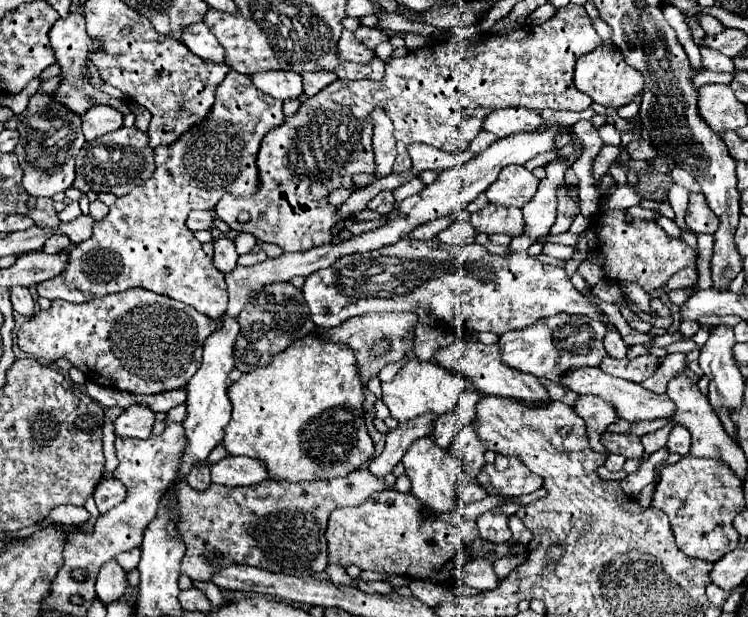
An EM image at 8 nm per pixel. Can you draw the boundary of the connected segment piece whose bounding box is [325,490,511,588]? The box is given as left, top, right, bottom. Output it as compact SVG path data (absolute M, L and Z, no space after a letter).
M383 490L371 496L361 506L333 510L329 516L325 538L329 542L329 564L339 564L343 568L355 564L361 570L397 574L397 576L423 580L445 588L463 586L463 582L459 580L459 572L465 568L469 560L483 558L485 550L493 550L495 554L493 560L503 558L511 552L511 544L491 544L489 540L483 540L479 536L477 524L465 520L461 506L457 506L455 512L449 512L443 516L435 516L435 514L427 516L427 512L423 512L423 504L419 504L419 500L415 500L413 494L401 494L397 490Z

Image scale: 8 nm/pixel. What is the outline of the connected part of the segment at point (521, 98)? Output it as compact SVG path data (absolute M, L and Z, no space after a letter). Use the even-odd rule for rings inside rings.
M569 4L565 8L559 8L557 14L545 24L525 26L507 36L479 34L463 42L437 40L429 46L409 52L403 58L391 58L385 68L385 78L381 82L335 80L335 84L329 84L317 96L303 96L297 114L287 118L281 126L277 126L263 138L257 154L259 192L255 192L255 196L223 196L215 206L215 212L231 230L249 232L261 242L277 244L283 252L301 252L327 244L333 240L331 228L341 222L337 206L331 206L327 202L327 196L339 188L357 190L351 178L361 172L375 174L371 146L371 112L375 108L383 108L395 126L393 134L397 140L397 160L393 172L409 172L411 160L407 154L407 146L411 142L431 144L443 152L463 152L481 132L485 116L493 110L523 106L529 110L551 108L581 112L589 108L593 100L573 86L573 72L579 56L585 56L585 52L591 52L599 46L605 46L605 42L593 30L591 18L587 16L585 8ZM243 210L251 214L251 222L247 224L237 222L237 214Z

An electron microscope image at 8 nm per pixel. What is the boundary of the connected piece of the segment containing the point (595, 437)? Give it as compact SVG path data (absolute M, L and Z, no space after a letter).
M579 396L579 400L575 402L575 412L585 420L587 424L587 430L589 430L589 444L593 450L601 452L601 454L607 454L603 448L601 448L601 442L599 442L599 436L607 430L607 426L615 420L619 420L615 408L611 404L607 404L603 398L599 396Z

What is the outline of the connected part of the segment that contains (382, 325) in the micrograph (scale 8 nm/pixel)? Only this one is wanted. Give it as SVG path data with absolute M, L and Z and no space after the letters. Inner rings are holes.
M399 312L399 314L369 314L369 316L359 316L359 318L351 318L347 322L343 322L337 328L329 328L329 330L317 330L317 336L333 340L333 342L343 342L349 344L351 350L355 352L357 358L357 368L361 372L361 380L363 384L367 384L369 378L377 376L379 370L389 364L389 362L397 362L403 360L403 356L411 350L413 344L413 328L417 324L417 316L409 314L409 312ZM379 340L387 340L389 342L389 350L383 352L381 356L371 356L371 346L373 342Z

